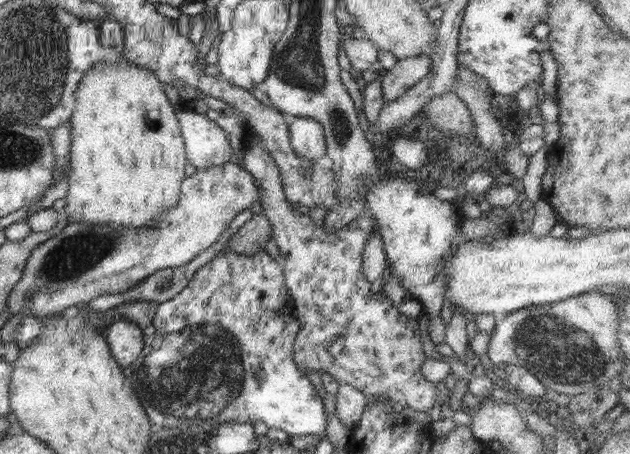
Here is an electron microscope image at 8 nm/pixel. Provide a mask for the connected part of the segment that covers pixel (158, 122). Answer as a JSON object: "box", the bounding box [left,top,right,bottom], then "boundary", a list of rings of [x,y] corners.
{"box":[63,56,186,228],"boundary":[[[123,56],[118,62],[99,62],[88,74],[83,76],[79,82],[78,89],[74,92],[76,98],[76,110],[69,118],[71,124],[71,143],[69,148],[69,165],[70,172],[68,173],[69,186],[66,196],[63,198],[66,201],[66,206],[63,210],[66,213],[67,220],[70,223],[84,224],[110,224],[112,227],[133,226],[134,228],[144,227],[151,220],[154,220],[163,212],[170,210],[176,206],[181,195],[181,186],[186,178],[184,166],[186,166],[185,157],[185,142],[181,135],[180,123],[176,118],[176,108],[171,100],[166,96],[163,90],[163,83],[159,81],[157,76],[154,76],[153,71],[144,66],[138,66],[133,62],[129,62]]]}

